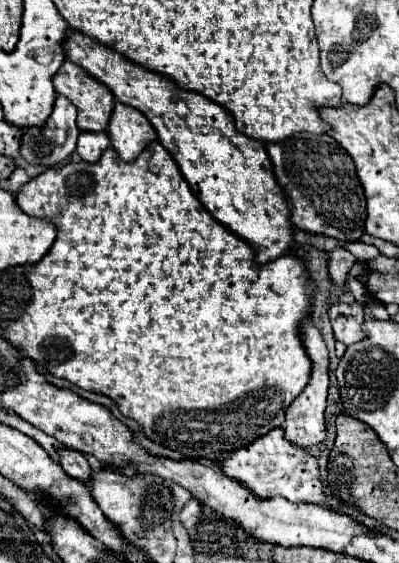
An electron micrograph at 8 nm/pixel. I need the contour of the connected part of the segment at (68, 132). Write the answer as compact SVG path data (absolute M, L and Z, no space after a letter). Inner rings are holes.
M57 96L53 112L47 118L47 122L43 126L31 126L23 130L21 148L19 148L21 158L27 160L29 164L43 164L43 166L59 166L61 162L65 162L75 152L77 136L81 132L75 120L77 120L77 108L67 98Z

